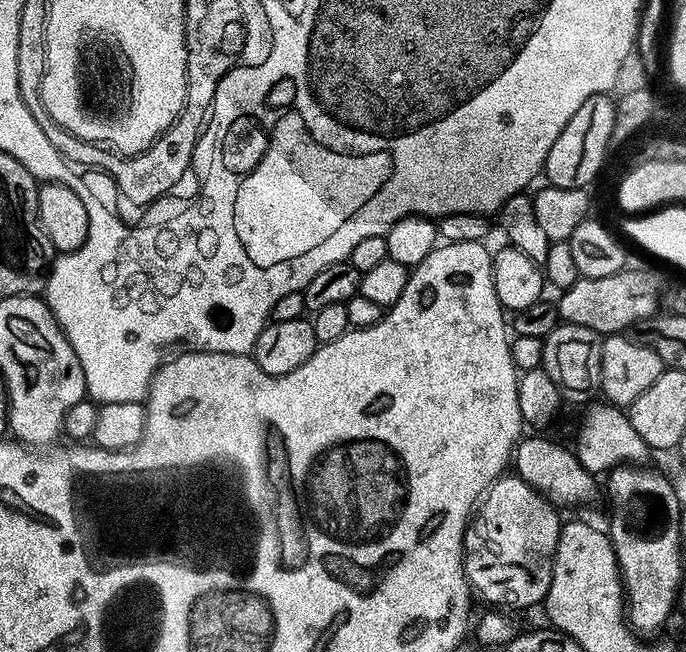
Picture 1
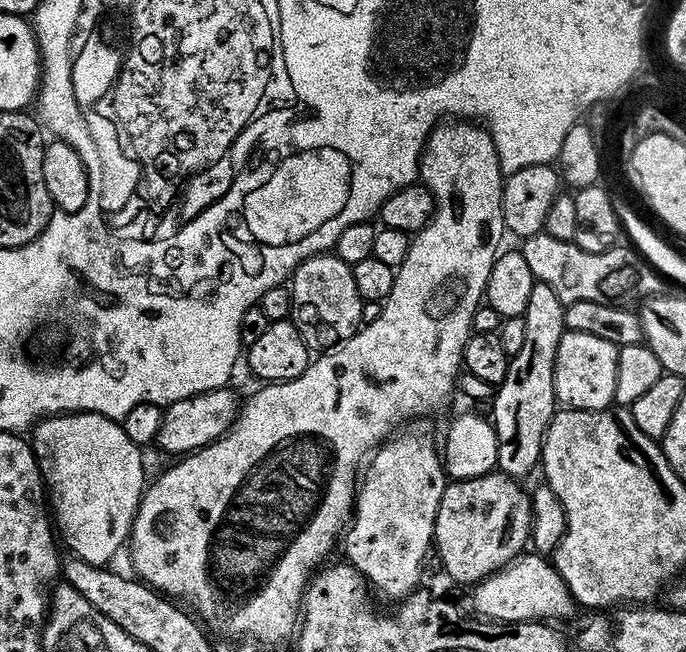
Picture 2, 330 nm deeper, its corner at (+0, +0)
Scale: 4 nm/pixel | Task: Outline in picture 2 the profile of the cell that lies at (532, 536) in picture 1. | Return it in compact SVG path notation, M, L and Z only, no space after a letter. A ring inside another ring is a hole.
M499 470L472 480L453 479L445 487L438 506L434 552L440 555L440 564L450 579L475 586L492 573L507 568L525 551L534 517L529 493L520 487Z

